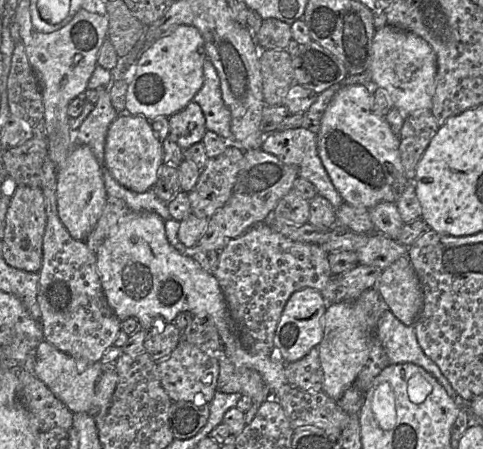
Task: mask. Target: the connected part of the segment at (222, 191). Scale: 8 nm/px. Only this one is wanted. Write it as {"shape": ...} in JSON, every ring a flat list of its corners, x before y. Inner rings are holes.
{"shape":[[229,143,224,152,208,159,196,185,188,192,191,213,210,218,223,207,237,181,243,158,244,151]]}

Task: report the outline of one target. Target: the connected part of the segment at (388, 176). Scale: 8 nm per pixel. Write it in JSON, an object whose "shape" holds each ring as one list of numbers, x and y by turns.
{"shape":[[344,85,333,96,321,118,317,133,318,155,335,189,343,202,356,208,367,208,380,202,396,203,408,180,404,175,399,151,399,137,395,135,385,117,375,113,372,91,378,87,371,85]]}

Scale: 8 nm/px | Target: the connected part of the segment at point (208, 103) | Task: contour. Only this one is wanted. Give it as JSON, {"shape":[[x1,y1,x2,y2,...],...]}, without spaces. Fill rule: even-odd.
{"shape":[[208,58,203,64,203,75,203,85,193,97,193,101,202,108,207,130,214,131,230,143,234,143,231,112,222,99,219,76]]}

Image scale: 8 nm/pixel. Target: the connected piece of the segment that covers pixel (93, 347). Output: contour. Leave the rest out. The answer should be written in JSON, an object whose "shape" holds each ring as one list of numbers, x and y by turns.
{"shape":[[49,156,43,163,41,188,45,199,46,226,38,272,37,302,44,340,76,360,100,362,121,330,121,321,105,299,96,267,96,252,85,241,75,240,59,218,57,169]]}

